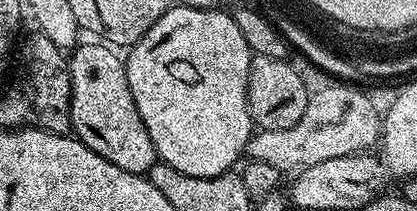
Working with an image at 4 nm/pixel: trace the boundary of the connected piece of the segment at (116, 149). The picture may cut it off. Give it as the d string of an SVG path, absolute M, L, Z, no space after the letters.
M81 42L68 59L72 86L71 134L81 139L94 153L98 153L98 157L106 157L106 161L118 165L118 169L147 176L158 161L158 156L154 141L150 141L150 133L146 133L146 125L142 125L142 117L138 117L138 105L134 105L134 97L130 93L125 60L121 56L119 59L116 56L119 54L103 42L88 42L92 43Z

